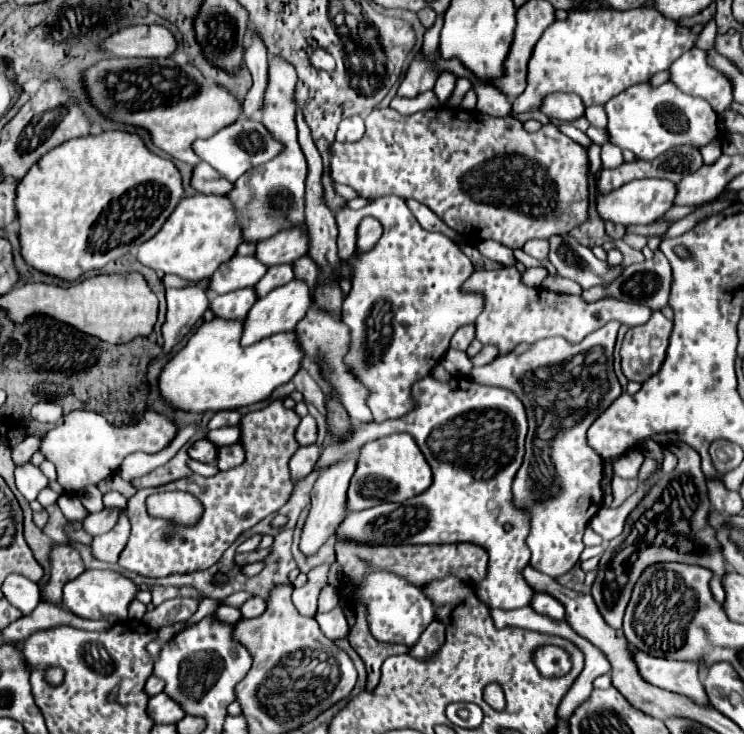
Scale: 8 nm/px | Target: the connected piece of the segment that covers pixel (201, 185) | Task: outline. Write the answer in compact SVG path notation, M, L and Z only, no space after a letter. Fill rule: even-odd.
M199 162L191 174L191 186L201 194L225 194L233 188L231 182L221 178L209 164Z

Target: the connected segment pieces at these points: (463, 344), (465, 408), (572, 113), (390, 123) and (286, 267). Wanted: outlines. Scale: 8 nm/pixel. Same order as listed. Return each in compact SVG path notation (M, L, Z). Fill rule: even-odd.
M467 324L465 328L459 328L451 340L451 348L457 348L457 350L467 350L467 346L471 344L471 340L475 338L475 326L473 324Z
M427 376L427 378L419 380L417 384L413 384L413 400L417 400L417 408L413 408L413 412L409 412L409 416L401 416L399 420L385 420L385 424L375 424L375 422L369 422L369 424L353 424L353 432L349 432L349 440L339 440L339 442L333 442L333 444L325 446L325 450L321 452L321 458L331 458L333 462L335 460L341 460L341 458L351 458L351 456L357 458L359 448L367 440L381 438L381 436L389 436L389 434L397 434L397 432L407 432L407 434L411 434L415 438L415 442L421 448L425 460L429 460L429 466L433 470L433 484L423 494L413 496L413 498L409 498L405 502L399 502L399 504L397 502L385 502L385 504L373 506L373 508L363 510L363 512L351 512L341 522L341 528L337 528L337 540L357 540L357 544L381 544L381 546L397 546L397 544L449 544L449 542L473 542L473 544L481 544L489 552L489 570L487 570L485 579L477 584L479 586L475 586L475 592L479 600L485 602L485 604L489 604L491 608L501 608L501 610L517 610L517 608L529 606L531 604L531 598L535 594L535 590L523 578L523 570L529 564L529 548L525 544L525 538L527 538L527 532L529 532L529 516L525 516L525 512L517 510L511 504L511 482L513 482L513 476L515 476L515 472L519 470L519 466L523 462L523 452L525 452L523 446L525 446L525 434L527 434L527 416L525 416L525 408L521 404L521 400L511 390L475 384L473 380L469 380L469 376L453 376L447 384L437 382L435 378ZM507 522L513 526L509 532L503 530L503 526Z
M549 94L543 100L541 112L557 122L573 122L585 116L585 104L581 104L579 96L573 94Z
M439 106L411 116L401 116L393 108L377 108L365 118L365 124L367 132L361 140L333 144L331 176L337 184L355 188L367 200L389 196L381 192L403 192L393 196L415 198L429 206L457 234L463 236L467 228L473 238L491 238L509 248L523 248L531 238L569 234L589 218L587 148L565 136L557 124L545 124L539 132L529 134L515 118L495 118L453 106Z
M281 264L281 266L269 268L267 274L253 288L255 288L257 296L263 298L263 296L267 296L269 290L275 290L275 288L279 288L279 286L291 282L291 280L293 280L293 268L291 268L291 264Z

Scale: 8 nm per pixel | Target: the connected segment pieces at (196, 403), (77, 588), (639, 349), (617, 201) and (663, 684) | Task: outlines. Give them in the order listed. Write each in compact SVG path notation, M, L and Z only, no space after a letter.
M213 318L203 322L187 344L165 364L157 386L159 396L169 408L193 414L237 410L265 400L277 386L291 380L303 358L295 334L273 334L249 348L241 348L241 326L243 320Z
M85 570L77 578L69 580L63 588L63 602L69 612L75 612L81 618L89 620L107 620L109 624L117 624L127 620L127 608L135 598L137 586L115 570Z
M653 312L647 324L627 330L621 344L621 368L627 380L645 382L659 372L671 332L673 322L661 312Z
M598 176L595 180L596 191L595 201L597 212L603 220L611 220L615 224L651 224L655 222L659 216L663 216L671 206L673 200L677 196L677 186L669 180L657 180L657 178L649 178L649 180L631 180L629 184L623 184L621 188L617 188L611 194L600 194L597 189Z
M635 650L635 662L643 680L649 684L657 684L659 688L685 694L699 704L707 704L707 694L697 676L697 662L657 658L641 650Z

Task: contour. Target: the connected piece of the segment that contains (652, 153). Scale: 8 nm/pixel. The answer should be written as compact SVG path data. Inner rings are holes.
M649 82L635 84L633 88L613 96L613 100L605 104L605 112L609 118L609 142L613 146L631 150L641 160L653 160L679 144L705 146L721 134L719 118L713 108L701 98L685 96L675 84L669 82L657 88L653 88Z

